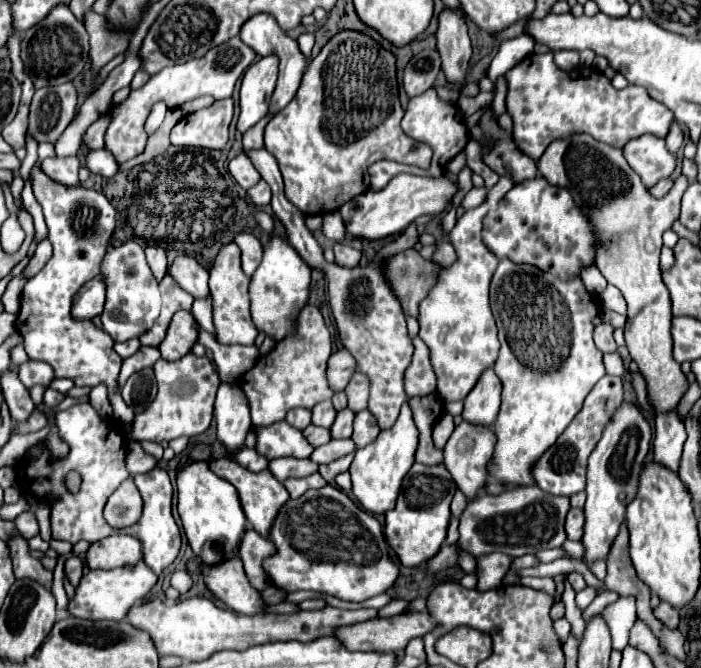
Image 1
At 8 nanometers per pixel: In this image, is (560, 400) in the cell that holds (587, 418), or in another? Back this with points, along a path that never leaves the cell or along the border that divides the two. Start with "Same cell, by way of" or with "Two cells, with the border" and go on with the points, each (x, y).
Two cells, with the border (554, 444), (562, 435), (562, 432), (575, 420), (578, 412), (583, 408), (586, 396), (590, 394), (591, 389), (598, 383), (598, 380), (601, 380)

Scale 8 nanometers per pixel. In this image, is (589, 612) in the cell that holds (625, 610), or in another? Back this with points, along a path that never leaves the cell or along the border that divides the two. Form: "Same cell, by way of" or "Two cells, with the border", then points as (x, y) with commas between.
Two cells, with the border (601, 615), (601, 613), (610, 604), (616, 602), (616, 600), (618, 600), (619, 598)

